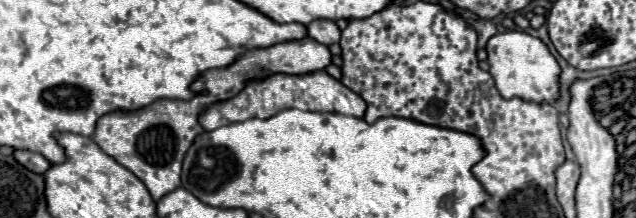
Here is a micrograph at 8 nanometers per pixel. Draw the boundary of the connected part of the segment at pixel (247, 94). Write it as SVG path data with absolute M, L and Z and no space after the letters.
M325 70L309 72L303 76L271 74L269 78L249 80L237 96L207 106L199 114L199 124L205 130L215 130L215 128L223 126L225 122L243 122L249 118L271 118L279 110L287 110L287 108L299 108L299 110L311 110L311 112L339 112L339 114L361 118L365 114L367 104L363 102L363 98L359 94L355 94L353 90L343 86L339 80L329 76Z

